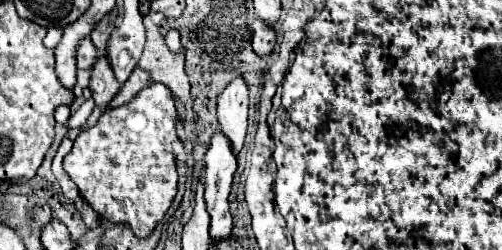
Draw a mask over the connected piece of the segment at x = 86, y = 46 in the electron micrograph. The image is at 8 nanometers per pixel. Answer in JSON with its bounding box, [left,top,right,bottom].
[77,38,99,70]

